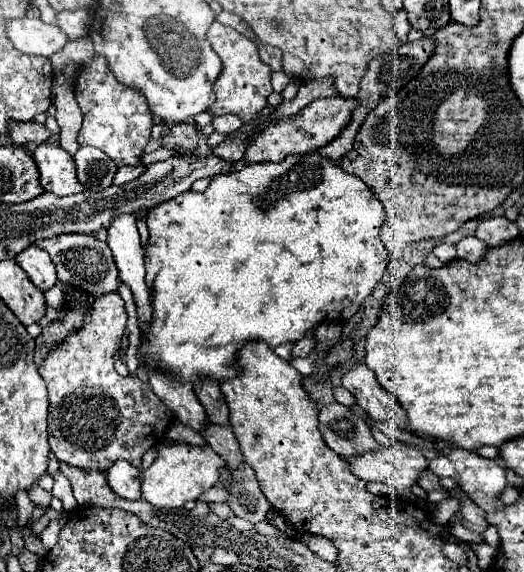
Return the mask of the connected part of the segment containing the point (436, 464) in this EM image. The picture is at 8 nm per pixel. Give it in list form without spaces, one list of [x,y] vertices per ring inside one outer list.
[[[451,448],[449,454],[439,454],[437,458],[433,458],[429,462],[429,470],[437,476],[449,476],[457,482],[457,486],[483,510],[487,512],[495,512],[497,508],[503,508],[505,504],[501,504],[497,500],[499,492],[507,486],[507,478],[505,478],[505,468],[499,466],[497,460],[489,460],[479,456],[477,452],[465,450],[465,448]]]

